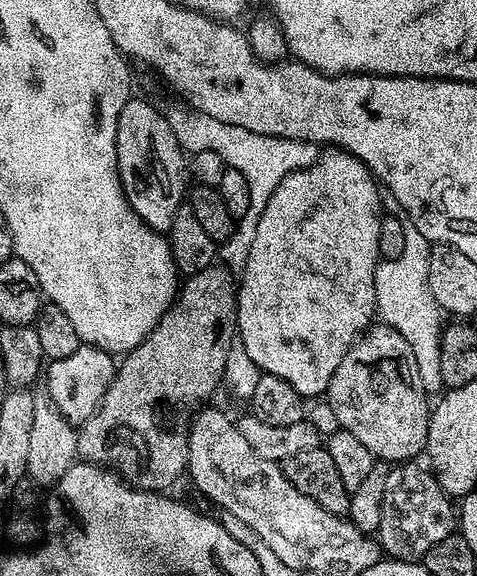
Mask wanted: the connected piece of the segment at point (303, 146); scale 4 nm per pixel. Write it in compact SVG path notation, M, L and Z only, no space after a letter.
M180 105L164 113L164 121L172 132L169 133L171 140L175 141L183 152L185 149L185 154L188 155L198 151L214 151L214 155L224 160L227 168L238 171L242 179L246 179L246 187L250 189L250 207L246 215L235 222L228 240L218 249L219 264L233 271L243 271L246 259L250 259L250 243L254 243L254 231L258 227L258 219L266 203L270 203L274 187L278 187L278 183L282 183L286 175L313 165L322 152L321 146L313 145L310 141L258 135L254 131L246 131L246 127L238 127L234 123L222 123L222 119L210 119L210 115L197 113L195 108Z

